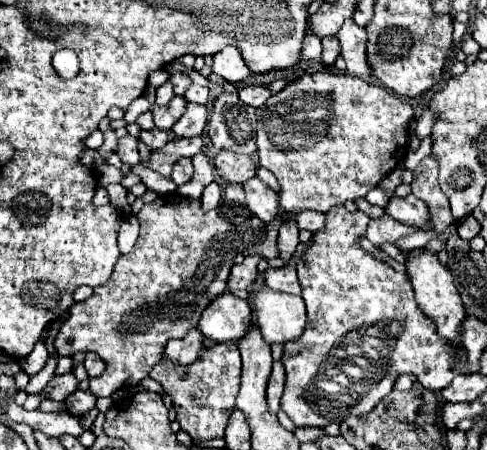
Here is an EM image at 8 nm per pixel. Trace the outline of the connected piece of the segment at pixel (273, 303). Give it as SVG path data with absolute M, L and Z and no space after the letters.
M268 287L252 292L230 292L238 298L252 301L260 331L268 343L286 343L302 335L306 327L306 307L302 297L278 293Z

